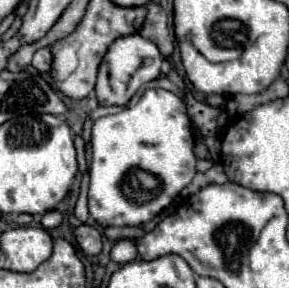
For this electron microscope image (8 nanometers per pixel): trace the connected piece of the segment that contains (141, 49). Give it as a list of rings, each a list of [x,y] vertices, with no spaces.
[[[138,33],[116,39],[108,47],[108,51],[104,55],[104,63],[108,69],[100,71],[98,81],[96,81],[96,97],[98,97],[98,103],[104,107],[128,105],[128,101],[134,97],[134,93],[144,83],[160,77],[160,73],[162,73],[162,53],[158,51],[158,47],[152,41],[140,37]]]

